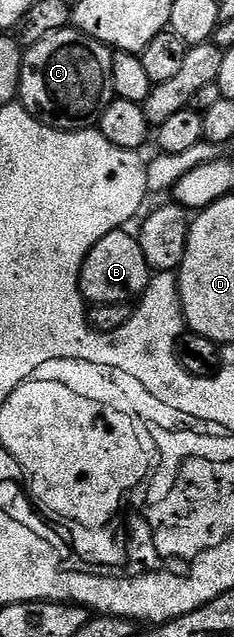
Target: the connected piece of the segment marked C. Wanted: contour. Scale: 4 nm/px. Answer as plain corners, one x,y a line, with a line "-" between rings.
72,25
63,28
59,33
51,33
24,52
21,60
19,102
39,122
57,131
84,131
92,128
100,120
107,104
115,98
111,81
112,60
113,51
106,43
95,41

